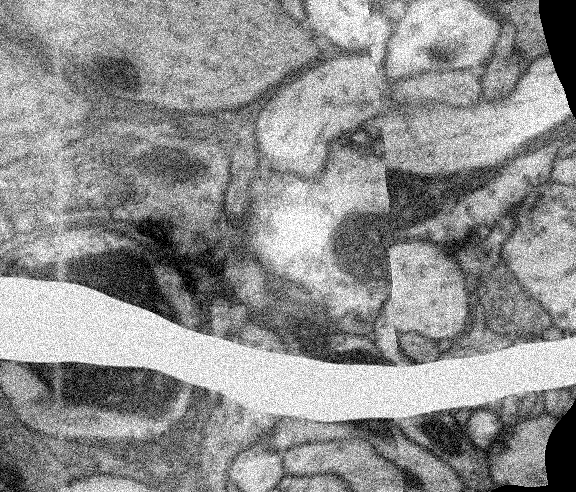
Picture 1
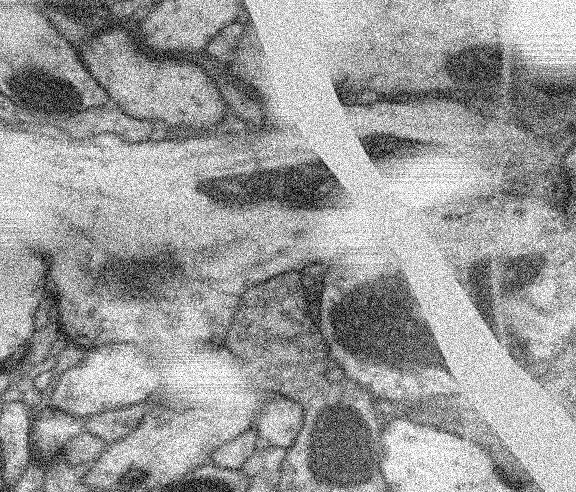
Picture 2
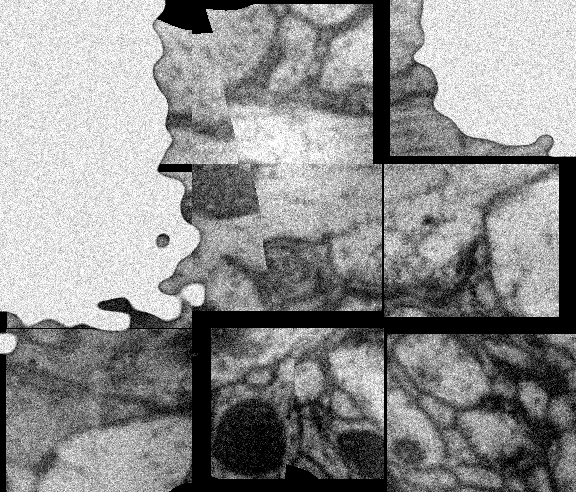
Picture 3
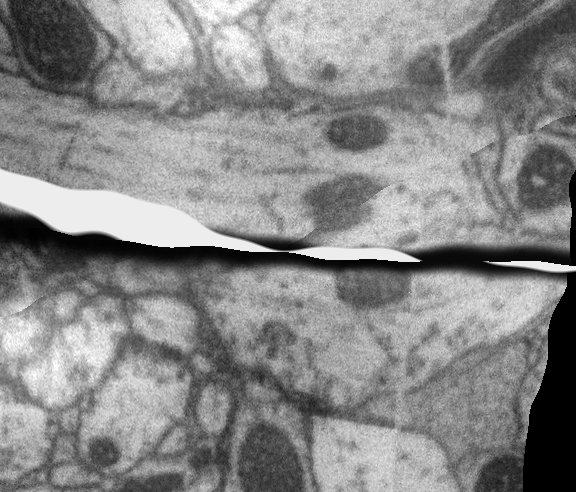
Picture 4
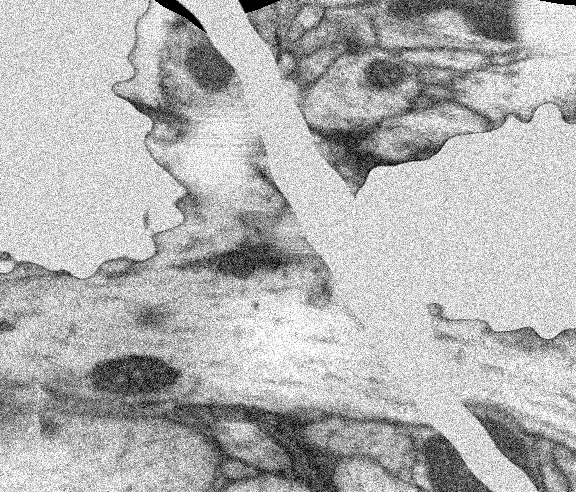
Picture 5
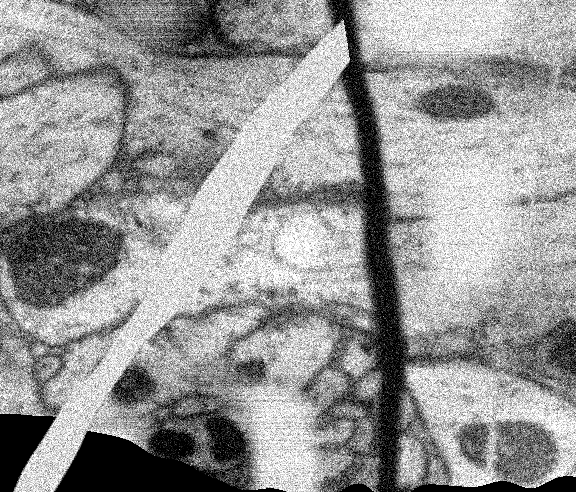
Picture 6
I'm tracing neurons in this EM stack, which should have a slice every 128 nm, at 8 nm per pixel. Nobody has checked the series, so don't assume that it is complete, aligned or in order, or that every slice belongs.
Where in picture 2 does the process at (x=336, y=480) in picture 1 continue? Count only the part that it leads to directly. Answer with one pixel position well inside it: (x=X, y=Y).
(x=232, y=456)

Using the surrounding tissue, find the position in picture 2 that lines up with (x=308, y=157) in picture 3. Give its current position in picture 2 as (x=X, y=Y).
(x=223, y=172)

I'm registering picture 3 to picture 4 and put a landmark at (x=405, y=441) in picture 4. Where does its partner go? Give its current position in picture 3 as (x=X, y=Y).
(x=86, y=434)

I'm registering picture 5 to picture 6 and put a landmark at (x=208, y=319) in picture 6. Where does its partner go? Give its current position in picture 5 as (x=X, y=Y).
(x=429, y=136)

